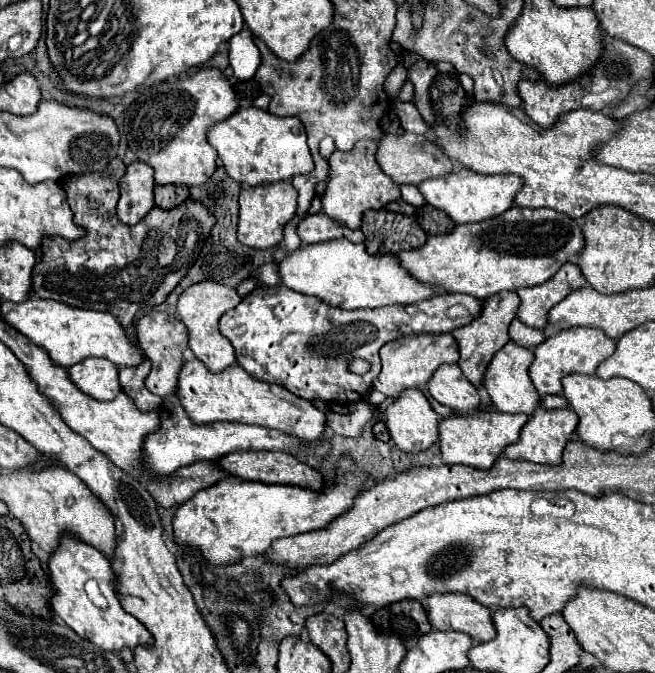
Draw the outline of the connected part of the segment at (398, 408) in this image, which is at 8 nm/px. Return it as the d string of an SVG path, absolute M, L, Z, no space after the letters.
M405 389L385 411L393 443L405 453L419 453L439 439L437 415L419 389Z

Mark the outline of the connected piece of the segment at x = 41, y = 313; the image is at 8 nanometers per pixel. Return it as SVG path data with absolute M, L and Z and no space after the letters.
M31 297L25 303L1 303L1 317L27 339L47 349L57 365L71 367L87 357L105 357L117 367L137 367L143 363L143 351L131 343L125 329L111 313L69 307L67 303Z

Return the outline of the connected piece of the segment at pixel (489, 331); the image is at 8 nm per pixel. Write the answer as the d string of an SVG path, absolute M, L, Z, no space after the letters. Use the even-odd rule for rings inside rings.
M501 291L493 297L487 299L487 303L483 305L483 313L479 319L473 319L467 327L459 327L453 331L453 337L459 345L459 367L463 369L465 377L479 389L483 385L483 375L487 371L487 365L491 363L493 355L505 345L509 343L509 323L517 317L517 307L519 307L519 297L515 291Z

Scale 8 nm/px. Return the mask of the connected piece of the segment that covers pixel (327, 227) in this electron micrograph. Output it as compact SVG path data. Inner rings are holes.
M323 213L317 215L307 215L299 227L297 227L297 235L301 237L301 241L305 245L313 245L313 243L325 243L331 239L339 239L345 237L351 243L363 243L363 233L361 231L353 231L343 223L337 223L333 219L329 219Z

